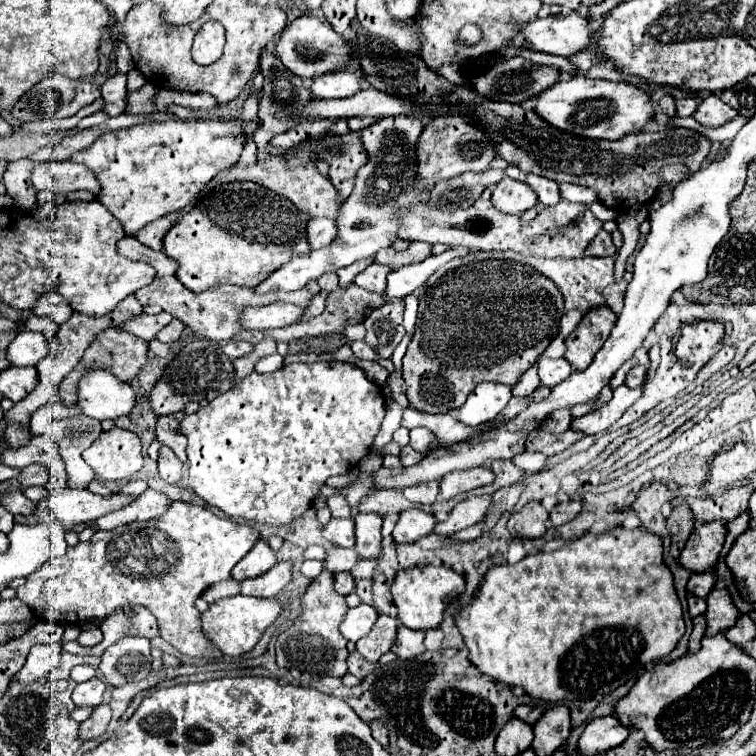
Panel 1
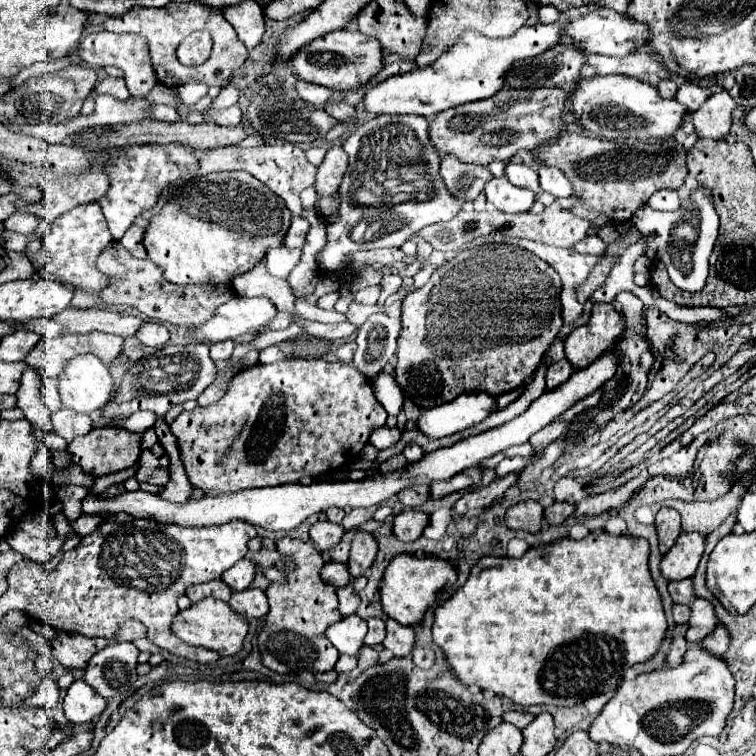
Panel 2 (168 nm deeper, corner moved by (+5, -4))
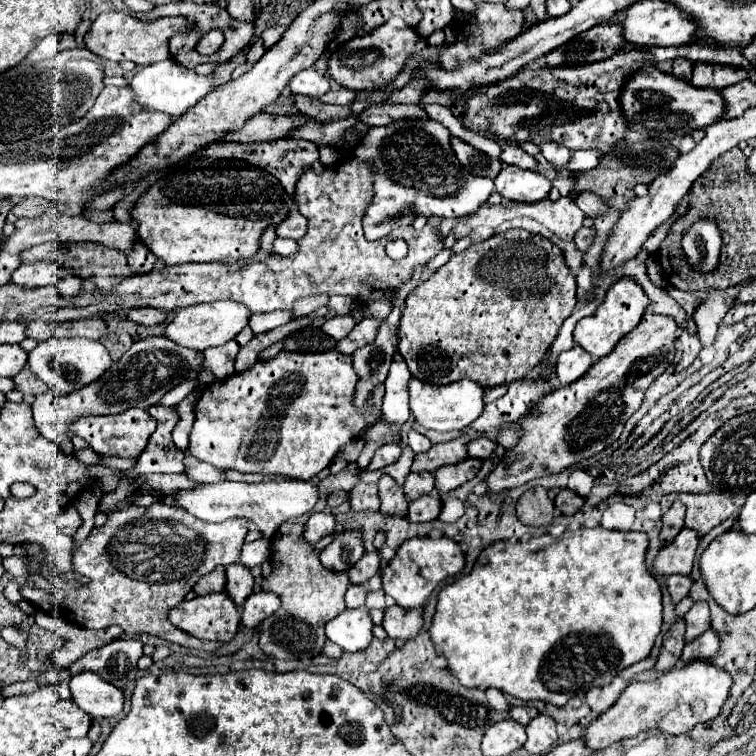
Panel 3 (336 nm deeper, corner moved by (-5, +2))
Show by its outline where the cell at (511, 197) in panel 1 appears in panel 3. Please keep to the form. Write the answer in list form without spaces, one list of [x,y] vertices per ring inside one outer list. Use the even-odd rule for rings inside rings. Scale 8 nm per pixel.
[[[505,165],[495,177],[495,187],[505,199],[519,203],[535,203],[549,195],[551,181],[539,171],[527,171],[515,165]]]

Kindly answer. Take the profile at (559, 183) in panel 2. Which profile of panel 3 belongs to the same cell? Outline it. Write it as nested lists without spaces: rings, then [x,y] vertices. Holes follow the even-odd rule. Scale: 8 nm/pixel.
[[[545,141],[545,143],[541,143],[541,155],[543,155],[549,163],[553,163],[553,165],[557,165],[557,167],[565,165],[565,163],[571,159],[569,149],[563,147],[563,145],[559,145],[559,143],[555,143],[555,141]]]

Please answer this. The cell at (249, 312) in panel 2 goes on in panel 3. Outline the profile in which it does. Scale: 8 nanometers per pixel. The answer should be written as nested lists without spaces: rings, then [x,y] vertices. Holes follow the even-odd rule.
[[[213,301],[213,303],[183,307],[175,313],[173,321],[169,321],[165,325],[165,337],[171,339],[173,343],[181,345],[181,347],[195,349],[195,351],[205,351],[207,347],[223,345],[229,339],[233,339],[243,327],[247,327],[249,315],[251,313],[235,301]]]

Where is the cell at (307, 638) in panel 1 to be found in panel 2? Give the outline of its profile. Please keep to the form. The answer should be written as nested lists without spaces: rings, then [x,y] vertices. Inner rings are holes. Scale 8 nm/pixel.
[[[281,539],[277,543],[277,551],[283,555],[291,555],[297,567],[295,571],[285,573],[287,583],[271,583],[271,587],[267,589],[271,609],[267,613],[263,631],[259,633],[259,651],[263,657],[263,665],[283,675],[297,675],[301,671],[333,671],[335,663],[339,661],[339,653],[325,637],[325,629],[341,621],[343,617],[337,609],[335,587],[325,585],[319,577],[321,567],[325,565],[323,555],[313,547],[313,543],[305,543],[299,539]]]

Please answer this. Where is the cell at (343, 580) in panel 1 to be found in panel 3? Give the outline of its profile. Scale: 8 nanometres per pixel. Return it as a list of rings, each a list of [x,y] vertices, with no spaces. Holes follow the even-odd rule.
[[[345,529],[341,533],[335,533],[333,541],[319,555],[323,567],[327,567],[331,571],[351,569],[365,553],[361,537],[363,535],[357,529]]]

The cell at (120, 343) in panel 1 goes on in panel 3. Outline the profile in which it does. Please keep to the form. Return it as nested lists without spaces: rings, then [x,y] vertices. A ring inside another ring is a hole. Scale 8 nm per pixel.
[[[29,321],[27,323],[27,337],[37,339],[37,341],[45,341],[51,335],[55,335],[55,323],[47,323],[47,321]]]

